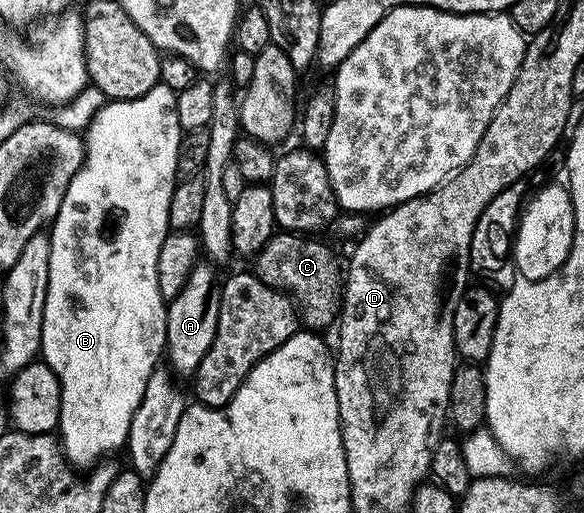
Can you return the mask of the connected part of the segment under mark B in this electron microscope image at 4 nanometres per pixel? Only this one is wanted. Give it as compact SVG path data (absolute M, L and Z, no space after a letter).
M160 82L139 99L118 99L104 104L97 115L90 121L83 132L85 141L85 163L79 173L71 181L63 199L63 205L57 216L53 218L49 236L49 284L43 309L43 325L41 326L40 358L57 375L61 383L61 421L59 424L59 442L66 452L90 451L97 457L105 457L108 451L117 451L126 446L131 429L131 421L143 401L143 393L147 389L147 381L151 373L157 370L163 359L165 350L165 334L167 333L167 301L159 293L159 249L169 236L169 210L171 197L179 182L177 158L183 132L177 116L177 92L171 90L166 83Z

